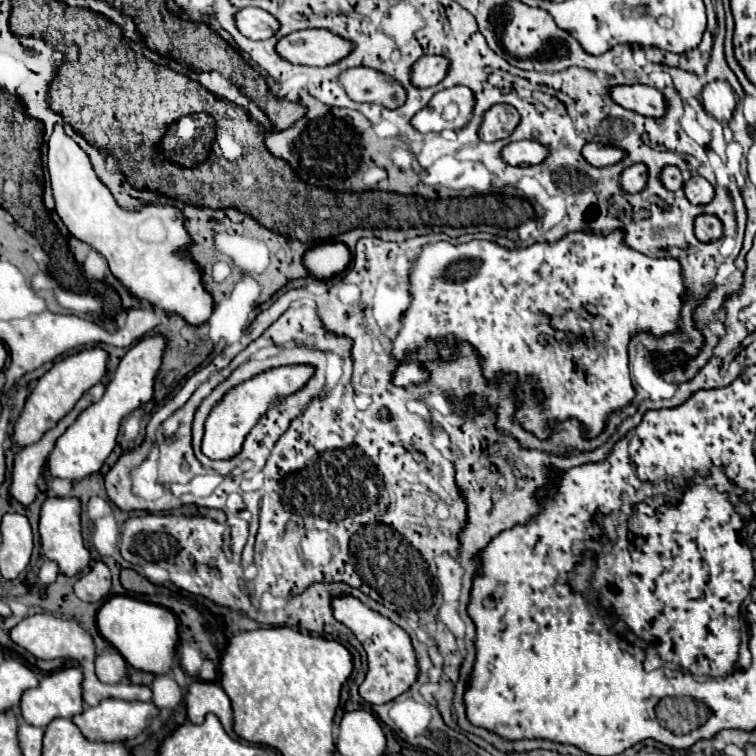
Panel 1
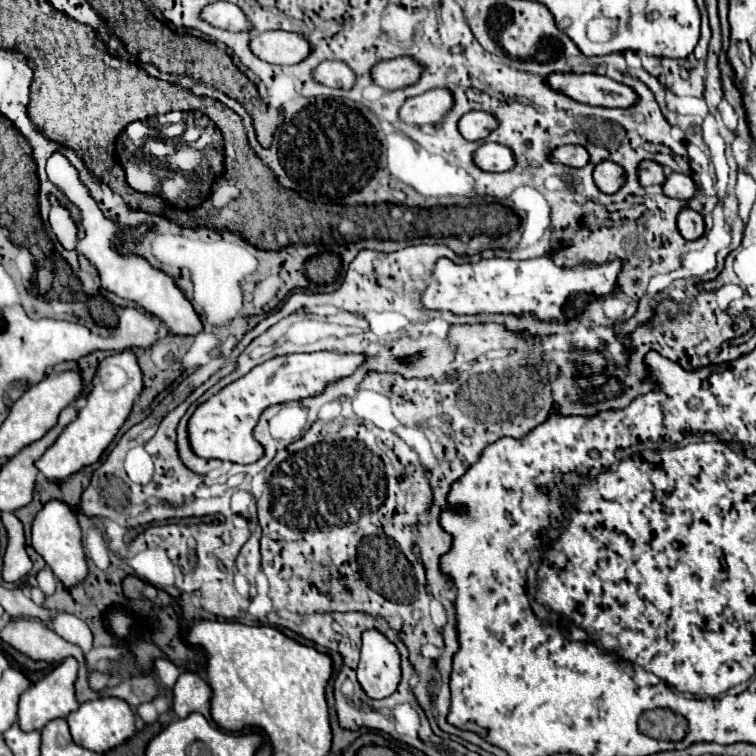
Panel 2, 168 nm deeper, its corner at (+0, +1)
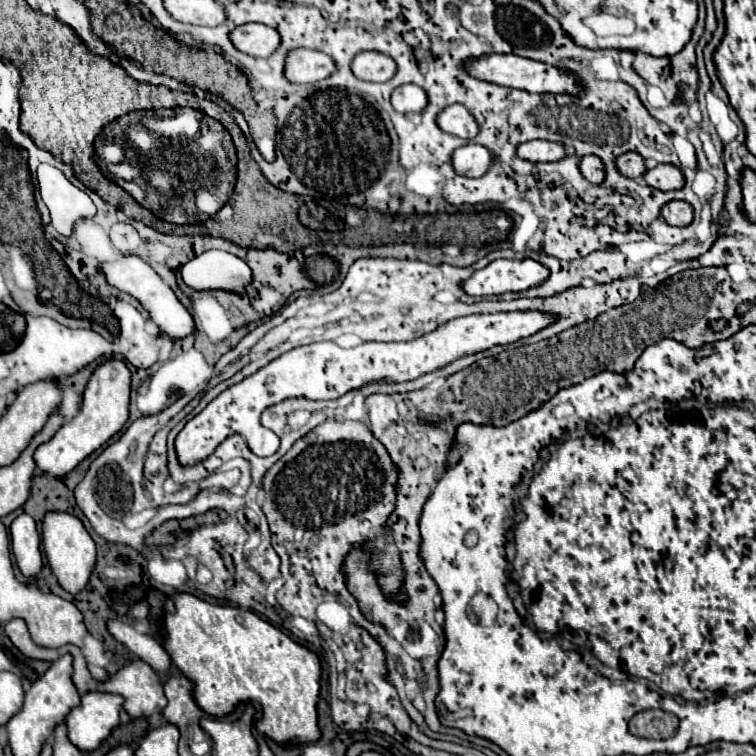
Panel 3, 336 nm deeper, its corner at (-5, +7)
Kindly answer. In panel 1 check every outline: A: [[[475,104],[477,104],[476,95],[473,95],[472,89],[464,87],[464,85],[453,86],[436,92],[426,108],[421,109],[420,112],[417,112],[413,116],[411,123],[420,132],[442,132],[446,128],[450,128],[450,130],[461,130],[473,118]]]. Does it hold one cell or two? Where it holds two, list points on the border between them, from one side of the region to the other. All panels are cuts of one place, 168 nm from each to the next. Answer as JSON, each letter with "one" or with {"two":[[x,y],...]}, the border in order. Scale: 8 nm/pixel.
{"A":"one"}

